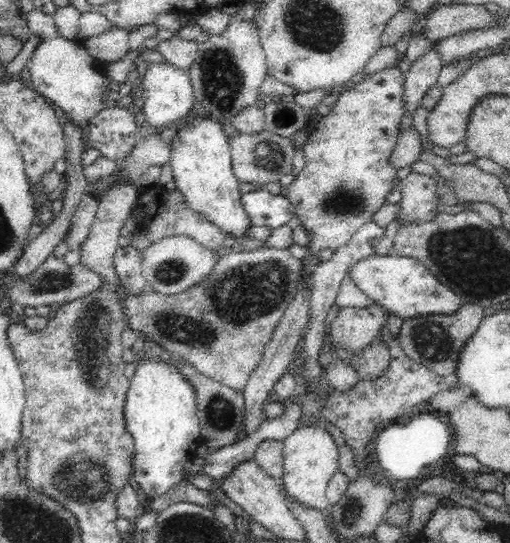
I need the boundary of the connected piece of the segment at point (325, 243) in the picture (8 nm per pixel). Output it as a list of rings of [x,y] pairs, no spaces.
[[[394,65],[383,71],[376,72],[374,74],[367,74],[361,83],[355,85],[351,89],[345,90],[338,96],[338,100],[334,103],[331,108],[331,112],[326,116],[320,116],[312,123],[307,125],[307,139],[304,145],[304,168],[298,173],[287,188],[287,197],[293,204],[297,219],[301,222],[305,228],[305,231],[309,233],[309,243],[306,245],[311,251],[312,255],[317,255],[321,249],[331,249],[335,252],[339,247],[343,247],[350,239],[357,233],[357,230],[365,223],[371,222],[374,214],[381,209],[381,206],[386,201],[387,194],[397,189],[395,184],[395,169],[389,161],[392,147],[397,143],[399,134],[399,124],[404,113],[403,103],[403,85],[405,83],[405,73],[403,73],[399,67]]]

